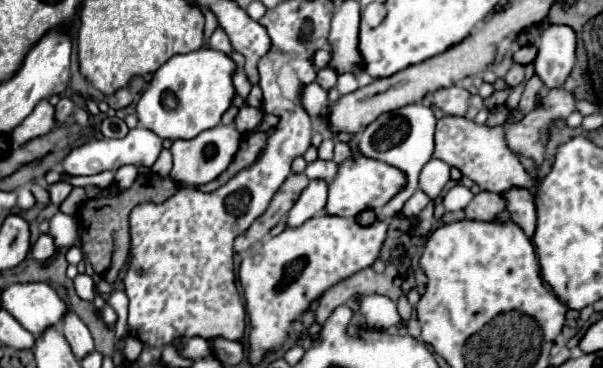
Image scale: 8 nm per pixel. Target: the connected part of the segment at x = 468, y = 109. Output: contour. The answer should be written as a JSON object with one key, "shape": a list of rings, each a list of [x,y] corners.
{"shape":[[[457,84],[449,88],[439,88],[437,92],[433,92],[433,102],[445,114],[465,116],[465,118],[475,118],[479,108],[483,108],[481,96],[473,96],[463,86],[457,86]]]}

